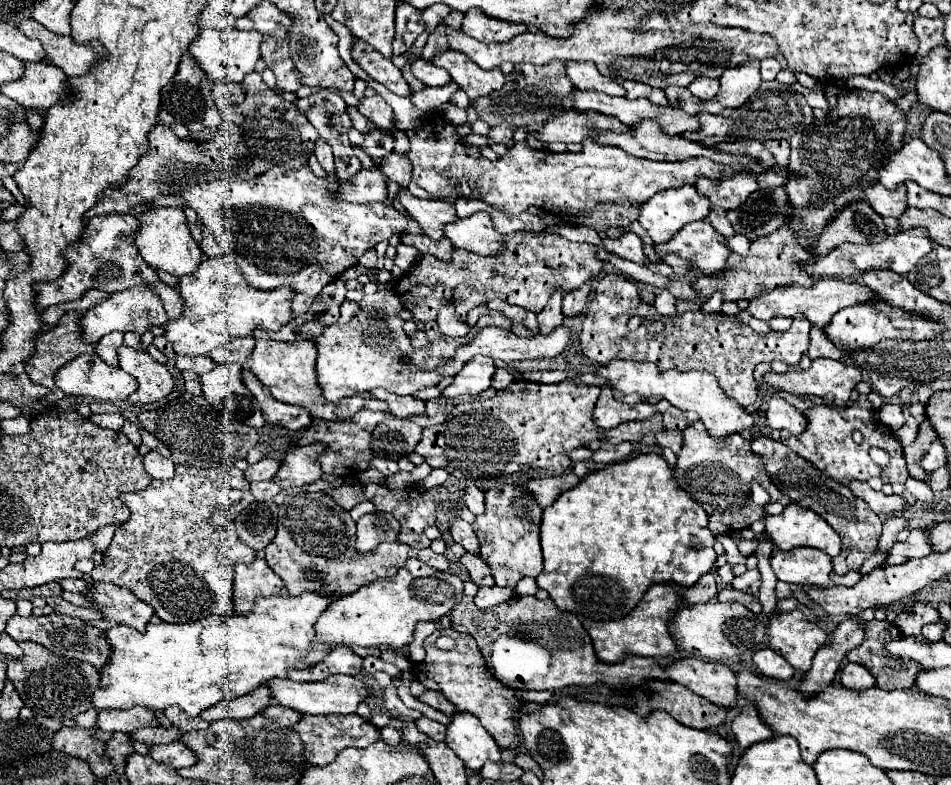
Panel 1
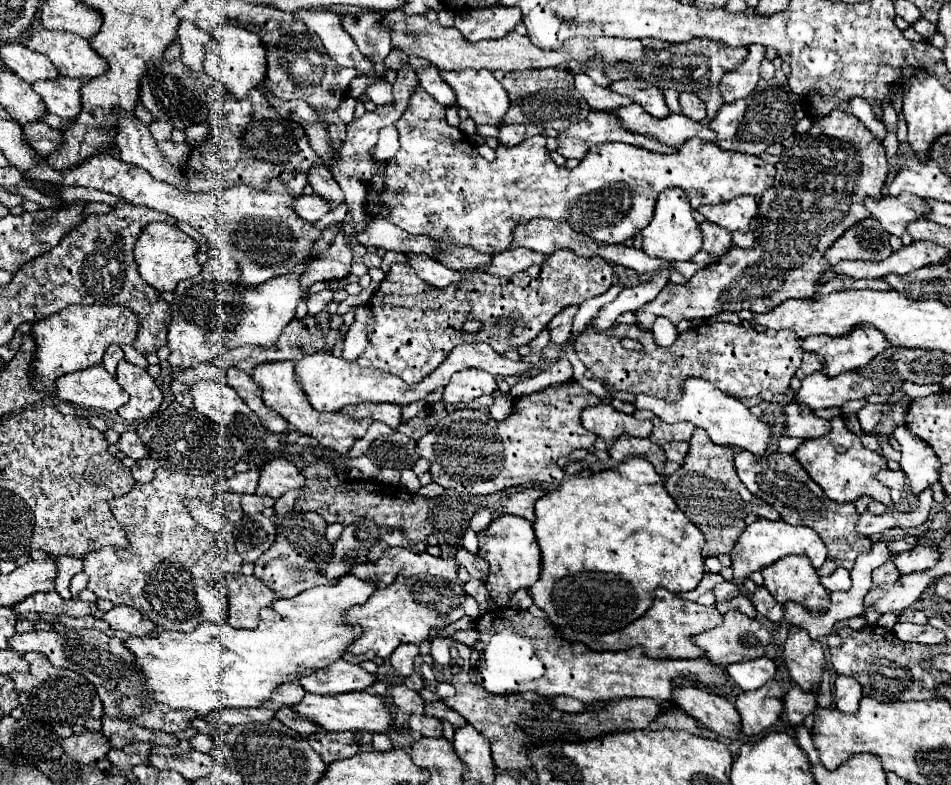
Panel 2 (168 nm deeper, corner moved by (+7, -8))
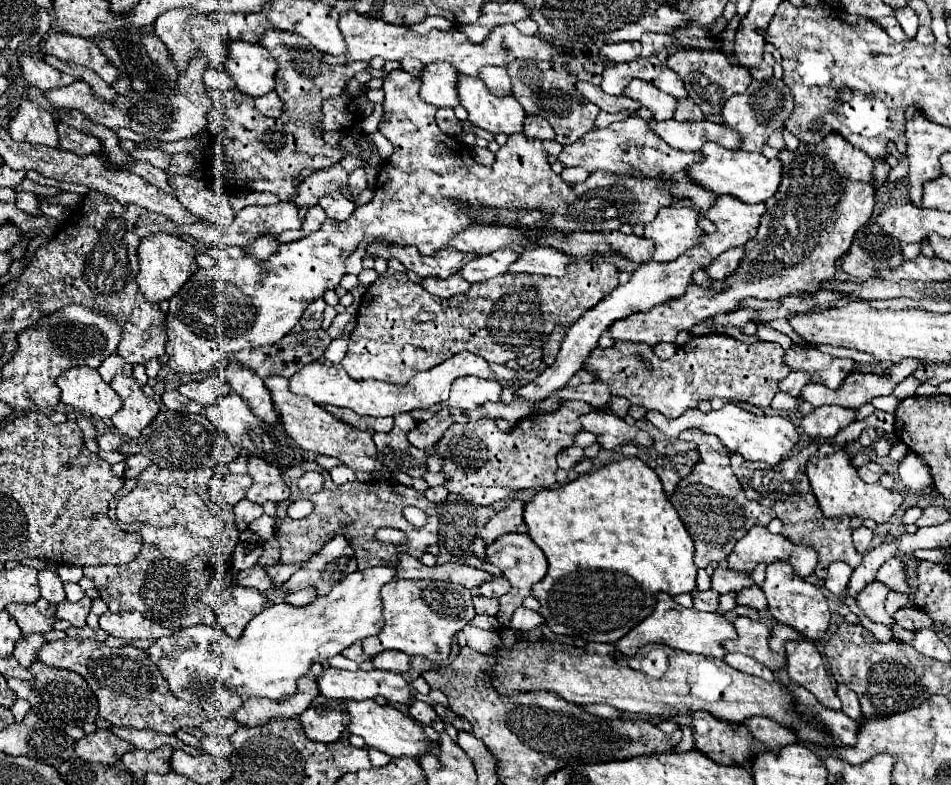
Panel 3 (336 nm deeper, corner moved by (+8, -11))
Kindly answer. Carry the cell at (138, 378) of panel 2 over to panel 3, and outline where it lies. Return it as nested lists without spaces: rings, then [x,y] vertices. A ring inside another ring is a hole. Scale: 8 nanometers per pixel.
[[[115,375],[111,387],[123,401],[121,411],[111,417],[115,429],[127,439],[139,439],[141,431],[157,417],[159,405],[141,391],[133,377]]]

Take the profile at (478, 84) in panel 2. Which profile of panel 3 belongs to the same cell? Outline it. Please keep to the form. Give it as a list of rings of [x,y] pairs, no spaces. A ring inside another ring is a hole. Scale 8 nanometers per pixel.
[[[463,75],[459,79],[459,97],[461,105],[469,113],[469,121],[475,127],[481,127],[493,135],[513,135],[523,131],[525,111],[513,95],[495,97],[487,91],[481,79]]]

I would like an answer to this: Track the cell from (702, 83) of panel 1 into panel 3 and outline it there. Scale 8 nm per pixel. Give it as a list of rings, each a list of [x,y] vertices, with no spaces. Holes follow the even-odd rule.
[[[687,97],[687,99],[679,99],[677,111],[675,111],[673,119],[675,119],[675,121],[703,121],[703,113],[701,113],[701,109]]]

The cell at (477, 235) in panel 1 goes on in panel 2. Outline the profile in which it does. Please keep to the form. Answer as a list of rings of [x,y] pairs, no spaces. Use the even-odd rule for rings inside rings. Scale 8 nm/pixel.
[[[510,248],[500,254],[494,254],[492,264],[486,264],[484,272],[496,274],[496,276],[512,276],[540,262],[544,262],[544,254],[540,252],[532,252],[528,248]]]

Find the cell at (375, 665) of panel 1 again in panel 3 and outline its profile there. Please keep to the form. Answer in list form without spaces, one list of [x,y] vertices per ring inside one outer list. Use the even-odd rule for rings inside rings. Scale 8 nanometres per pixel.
[[[429,691],[427,695],[417,695],[415,693],[415,699],[421,699],[421,701],[425,701],[425,703],[429,703],[429,705],[445,705],[445,707],[449,707],[449,703],[447,703],[447,697],[441,693],[441,691]]]

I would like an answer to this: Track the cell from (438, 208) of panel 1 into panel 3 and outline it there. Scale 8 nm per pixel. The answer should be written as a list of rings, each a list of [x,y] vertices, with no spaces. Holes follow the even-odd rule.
[[[497,249],[491,255],[479,255],[471,263],[467,263],[461,269],[461,275],[469,283],[481,283],[481,281],[487,281],[491,277],[497,277],[501,273],[507,273],[509,265],[515,259],[519,259],[519,253],[515,253],[511,249]]]

